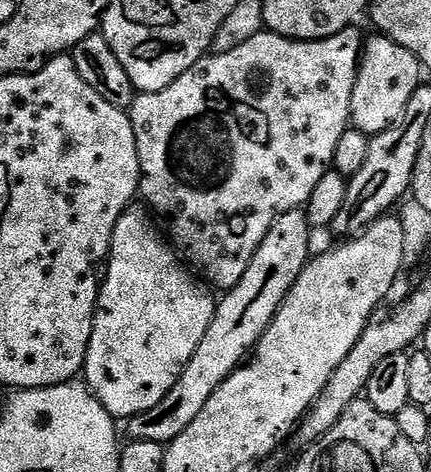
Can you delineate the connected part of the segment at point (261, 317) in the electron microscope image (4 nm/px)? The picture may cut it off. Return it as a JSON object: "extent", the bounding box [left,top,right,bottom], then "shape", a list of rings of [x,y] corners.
{"extent":[128,208,311,443],"shape":[[[304,208],[292,209],[275,219],[271,231],[267,231],[263,243],[255,251],[243,279],[222,296],[225,297],[222,301],[220,298],[211,327],[207,327],[207,335],[203,335],[203,343],[199,343],[191,363],[187,363],[175,387],[171,387],[165,398],[151,407],[151,411],[143,411],[128,418],[128,436],[132,440],[168,443],[183,435],[183,431],[187,431],[187,427],[195,423],[195,415],[199,415],[199,411],[207,407],[207,399],[215,395],[217,388],[257,348],[259,339],[275,319],[277,309],[291,291],[295,279],[299,279],[299,275],[309,264],[309,233],[311,234],[311,226]]]}

